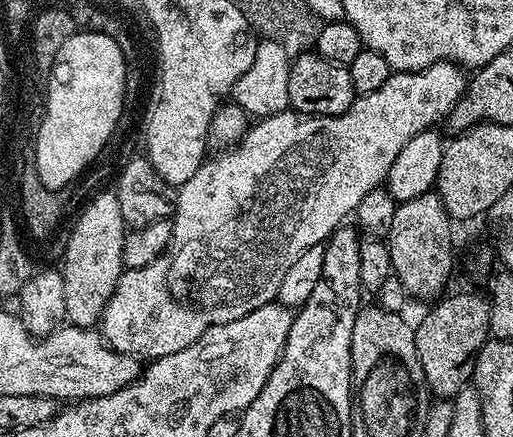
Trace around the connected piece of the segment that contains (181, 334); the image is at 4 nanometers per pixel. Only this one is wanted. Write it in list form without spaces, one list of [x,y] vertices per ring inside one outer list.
[[[438,62],[424,70],[405,70],[393,72],[377,92],[360,94],[356,97],[354,104],[345,112],[337,116],[313,116],[312,114],[297,114],[288,108],[282,110],[280,114],[274,114],[268,118],[260,118],[243,135],[241,141],[234,146],[224,149],[214,158],[208,157],[185,185],[178,187],[175,198],[175,213],[173,215],[173,233],[171,244],[167,247],[153,264],[145,264],[145,268],[136,270],[124,269],[119,278],[117,288],[109,300],[101,319],[101,337],[112,350],[122,354],[131,354],[140,360],[154,360],[164,358],[173,352],[181,352],[181,348],[189,348],[201,335],[211,326],[220,326],[233,320],[241,320],[249,312],[261,308],[265,304],[276,301],[281,288],[281,280],[285,280],[285,272],[289,272],[289,267],[297,261],[297,256],[314,246],[323,246],[330,238],[334,230],[340,229],[344,225],[346,218],[350,219],[354,215],[357,204],[361,204],[361,199],[369,192],[380,189],[387,181],[389,168],[397,160],[397,155],[401,153],[401,148],[417,136],[417,132],[432,129],[436,124],[448,117],[451,109],[457,104],[457,100],[466,91],[469,85],[468,75],[463,75],[464,71],[454,62]]]

